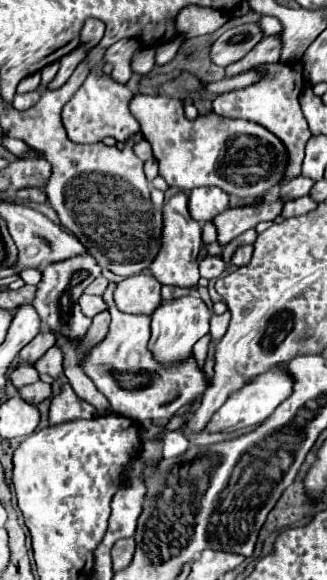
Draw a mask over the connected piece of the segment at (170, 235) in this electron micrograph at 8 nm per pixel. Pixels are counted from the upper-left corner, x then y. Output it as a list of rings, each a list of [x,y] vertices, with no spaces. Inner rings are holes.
[[[175,194],[163,208],[163,246],[161,254],[151,264],[153,276],[167,286],[179,286],[179,288],[191,288],[199,282],[199,270],[197,270],[197,254],[201,248],[201,224],[195,222],[189,216],[187,210],[187,194]]]

